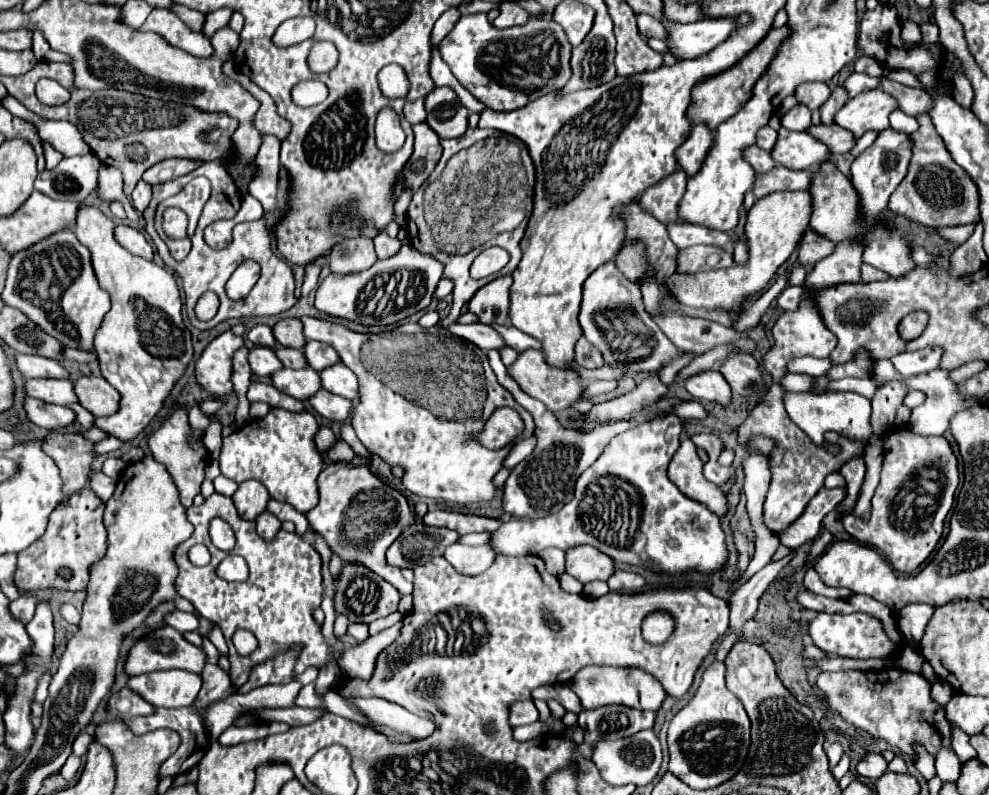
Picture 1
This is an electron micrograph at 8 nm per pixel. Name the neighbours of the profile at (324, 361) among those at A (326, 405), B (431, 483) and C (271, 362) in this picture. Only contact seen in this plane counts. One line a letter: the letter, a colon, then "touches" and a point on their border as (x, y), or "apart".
A: apart
B: touches (327, 344)
C: apart

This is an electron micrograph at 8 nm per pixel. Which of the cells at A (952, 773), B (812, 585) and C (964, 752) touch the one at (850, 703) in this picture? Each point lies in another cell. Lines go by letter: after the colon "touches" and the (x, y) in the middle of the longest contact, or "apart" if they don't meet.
A: touches (940, 749)
B: apart
C: touches (950, 735)

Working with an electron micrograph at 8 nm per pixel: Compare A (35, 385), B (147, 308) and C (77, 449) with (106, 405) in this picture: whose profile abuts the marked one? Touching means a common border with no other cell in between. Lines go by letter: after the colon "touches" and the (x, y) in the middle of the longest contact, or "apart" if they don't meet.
A: touches (74, 390)
B: touches (118, 393)
C: apart

